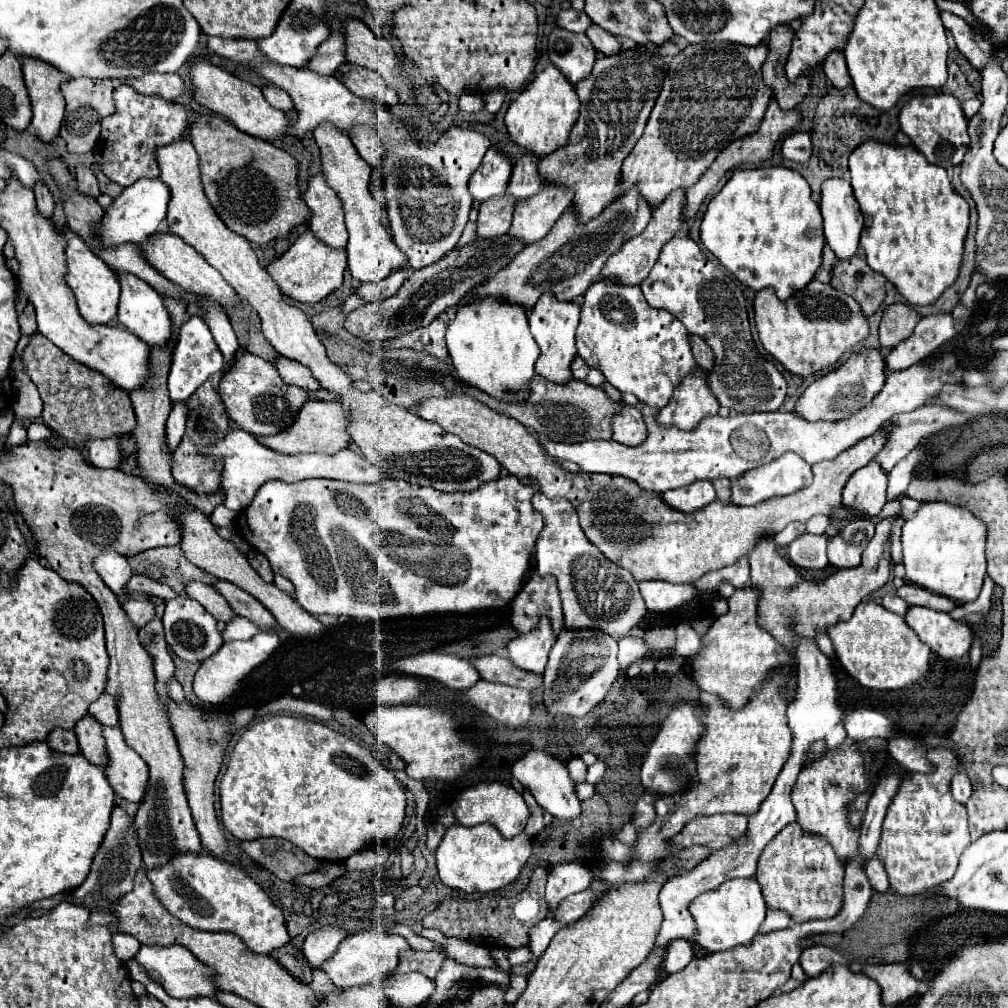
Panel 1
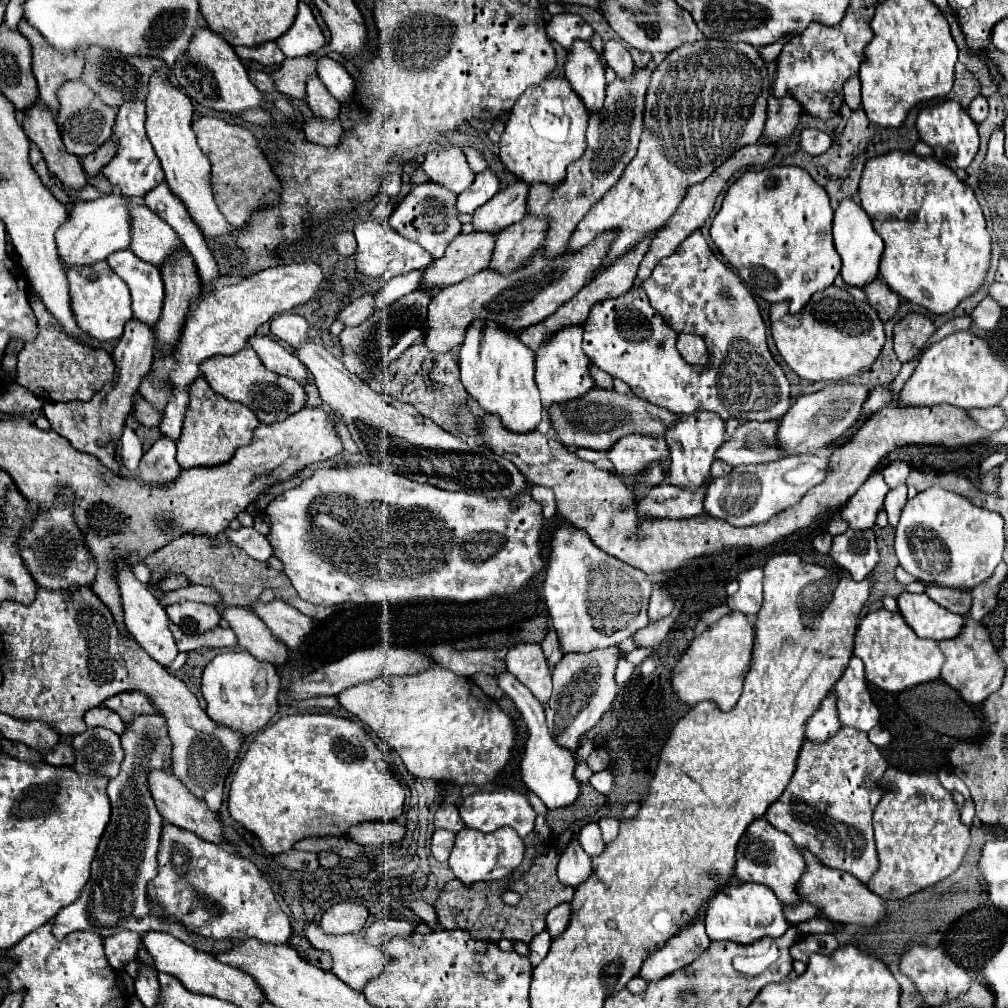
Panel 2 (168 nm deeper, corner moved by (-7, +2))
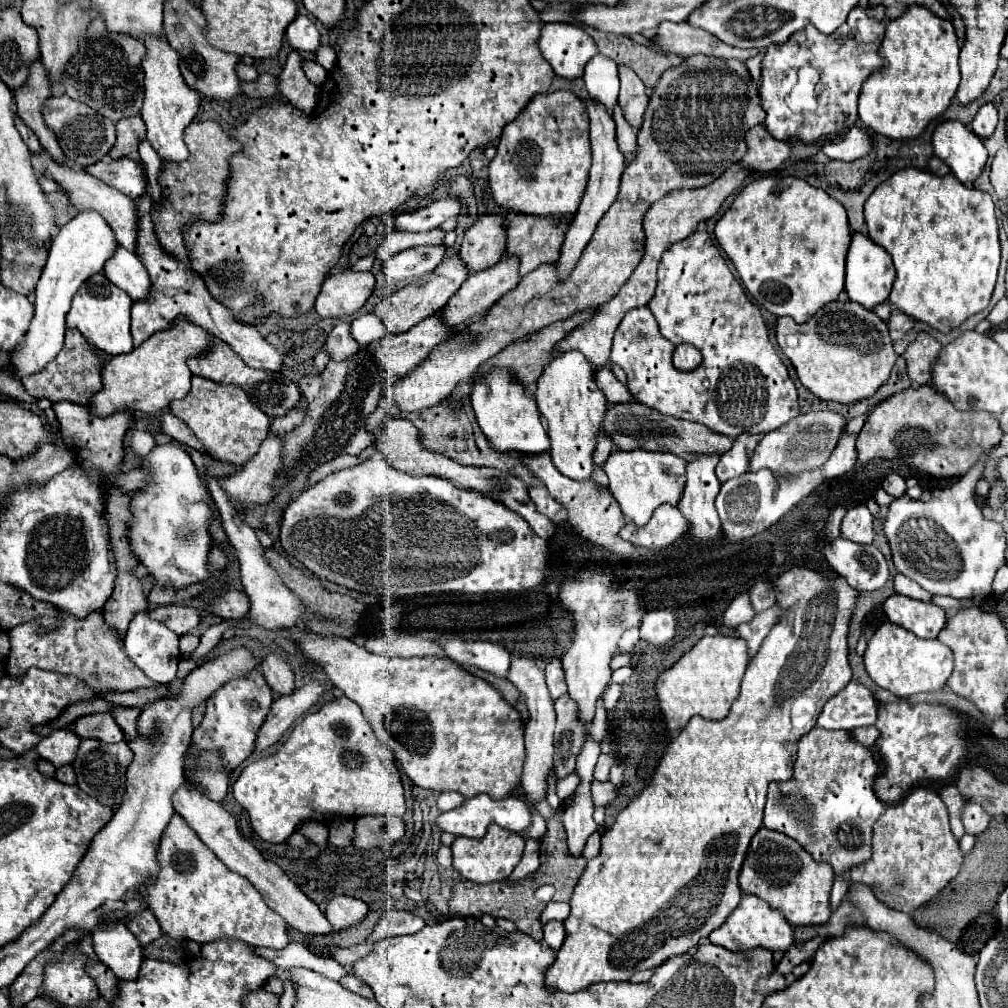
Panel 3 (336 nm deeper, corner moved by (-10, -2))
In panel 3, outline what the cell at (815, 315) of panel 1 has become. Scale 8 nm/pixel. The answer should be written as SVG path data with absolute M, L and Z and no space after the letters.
M833 300L825 304L809 322L797 324L789 316L777 320L777 344L797 370L801 384L823 400L855 402L873 396L889 378L895 364L895 350L889 338L887 324L857 302Z

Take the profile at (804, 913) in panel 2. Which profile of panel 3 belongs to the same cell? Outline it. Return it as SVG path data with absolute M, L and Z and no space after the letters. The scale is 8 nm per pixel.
M835 876L835 884L833 884L833 890L831 890L831 910L835 910L841 902L843 902L843 898L845 898L845 894L847 894L847 882L849 882L849 876Z

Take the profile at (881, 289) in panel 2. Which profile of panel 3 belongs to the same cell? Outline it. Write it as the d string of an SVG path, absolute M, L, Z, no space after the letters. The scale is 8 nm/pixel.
M891 310L891 316L887 320L887 328L893 340L903 338L903 334L913 326L913 318L909 318L907 314L903 314L901 310Z

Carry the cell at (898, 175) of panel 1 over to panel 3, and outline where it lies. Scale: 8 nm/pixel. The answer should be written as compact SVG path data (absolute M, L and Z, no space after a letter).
M903 168L881 182L867 198L865 222L871 240L883 246L893 258L897 276L889 300L897 310L947 334L963 320L989 306L1001 250L995 206L987 192L967 188L953 174L935 176L919 168Z

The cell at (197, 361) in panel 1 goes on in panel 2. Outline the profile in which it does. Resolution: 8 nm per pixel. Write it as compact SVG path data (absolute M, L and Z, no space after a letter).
M186 388L174 390L174 402L170 402L164 408L164 420L160 424L162 436L170 436L172 440L180 438L182 418L184 418L184 412L186 412L186 404L188 404L188 390Z

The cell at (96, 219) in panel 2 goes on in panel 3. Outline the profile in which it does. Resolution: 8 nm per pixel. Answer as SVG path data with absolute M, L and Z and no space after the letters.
M79 210L73 220L69 220L65 226L59 228L51 248L49 248L49 258L43 268L41 280L37 282L35 294L35 316L29 326L25 344L21 348L13 350L13 366L15 366L15 376L23 378L27 374L39 372L47 360L53 360L57 352L61 350L63 344L63 334L65 334L65 314L69 312L71 298L79 290L79 286L93 274L103 270L103 264L113 256L117 250L117 240L107 224L107 220L95 212L95 210Z

